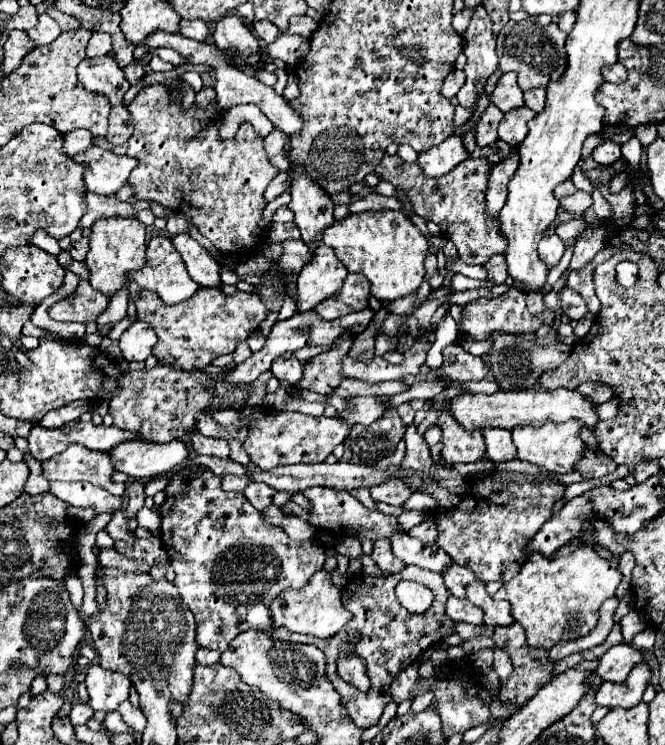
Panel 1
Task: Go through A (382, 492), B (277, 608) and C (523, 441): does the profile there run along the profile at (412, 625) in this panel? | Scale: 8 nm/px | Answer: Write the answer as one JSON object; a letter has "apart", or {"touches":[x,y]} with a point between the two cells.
{"A":"apart","B":{"touches":[321,637]},"C":"apart"}

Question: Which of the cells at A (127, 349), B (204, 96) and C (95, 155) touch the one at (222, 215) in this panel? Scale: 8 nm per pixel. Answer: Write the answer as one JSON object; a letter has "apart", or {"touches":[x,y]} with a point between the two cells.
{"A":"apart","B":{"touches":[203,108]},"C":{"touches":[134,167]}}

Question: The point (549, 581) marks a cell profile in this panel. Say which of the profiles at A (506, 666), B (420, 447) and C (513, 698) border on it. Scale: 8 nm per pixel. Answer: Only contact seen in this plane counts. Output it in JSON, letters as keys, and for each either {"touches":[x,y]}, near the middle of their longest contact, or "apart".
{"A":"apart","B":{"touches":[519,570]},"C":{"touches":[526,637]}}

